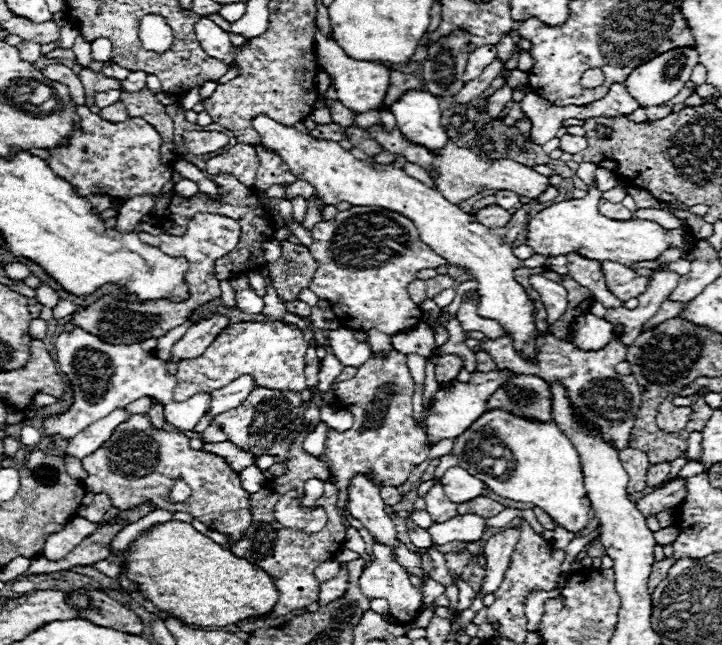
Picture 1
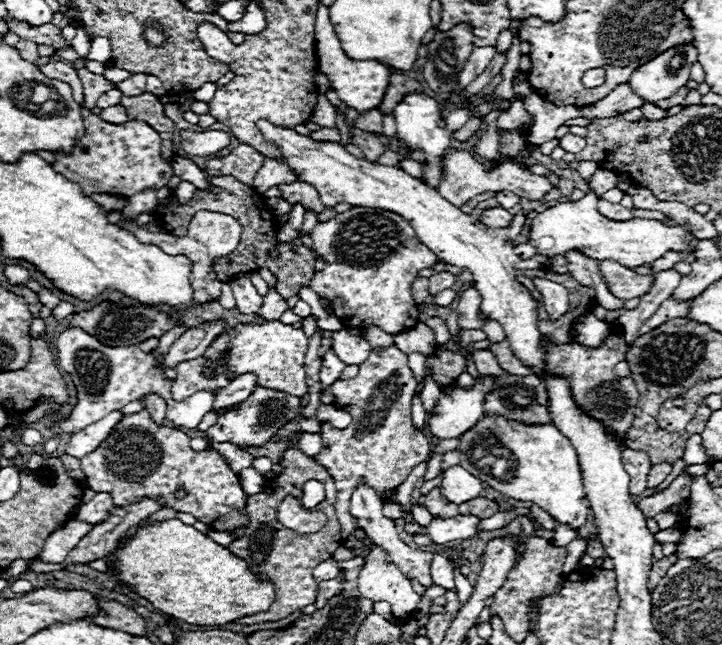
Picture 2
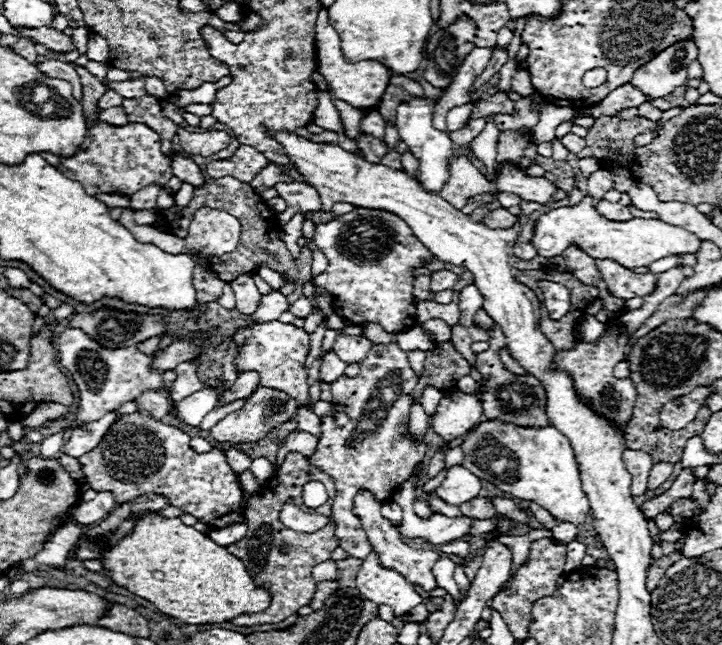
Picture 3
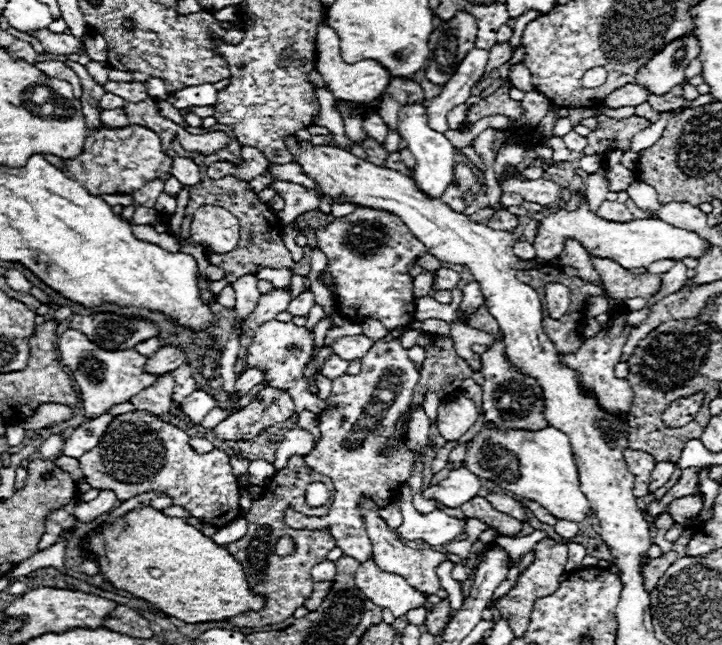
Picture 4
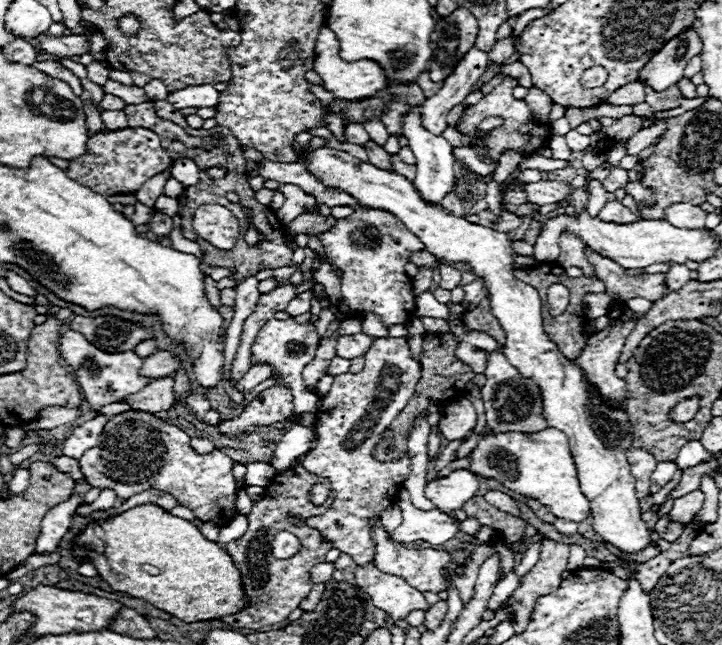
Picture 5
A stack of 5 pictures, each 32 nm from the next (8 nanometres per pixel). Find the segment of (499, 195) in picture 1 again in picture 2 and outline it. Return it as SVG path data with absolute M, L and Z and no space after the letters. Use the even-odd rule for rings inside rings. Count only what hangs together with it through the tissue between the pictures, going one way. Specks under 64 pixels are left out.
M496 192L496 200L498 200L498 204L502 206L502 208L512 208L512 206L516 206L518 202L520 202L520 196L516 196L514 192Z

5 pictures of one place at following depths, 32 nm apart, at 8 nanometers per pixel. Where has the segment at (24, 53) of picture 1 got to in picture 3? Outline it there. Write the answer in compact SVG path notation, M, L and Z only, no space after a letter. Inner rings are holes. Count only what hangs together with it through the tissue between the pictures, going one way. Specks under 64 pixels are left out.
M20 38L14 46L12 46L12 50L14 52L18 52L22 58L26 58L28 62L36 62L36 58L38 58L38 52L36 52L36 44L34 42L30 42L30 40L24 40L24 38Z

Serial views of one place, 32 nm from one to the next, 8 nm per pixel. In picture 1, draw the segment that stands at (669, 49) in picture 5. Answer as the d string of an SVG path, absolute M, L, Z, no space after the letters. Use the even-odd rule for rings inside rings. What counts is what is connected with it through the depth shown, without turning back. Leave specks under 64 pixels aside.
M676 48L672 52L664 52L656 56L654 60L648 60L648 64L640 64L640 68L636 68L636 72L632 72L632 76L628 76L624 84L630 96L636 96L636 100L640 100L642 108L660 106L672 100L684 88L696 64L698 64L698 52L694 48Z

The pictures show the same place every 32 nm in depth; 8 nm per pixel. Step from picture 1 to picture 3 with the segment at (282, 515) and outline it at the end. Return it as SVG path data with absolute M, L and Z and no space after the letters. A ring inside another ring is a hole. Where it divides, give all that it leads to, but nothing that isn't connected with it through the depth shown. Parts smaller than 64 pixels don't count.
M288 500L284 506L282 506L282 512L280 512L280 522L292 530L300 530L300 532L314 532L314 530L320 530L324 528L330 518L328 516L322 516L322 514L306 514L302 512L300 508L296 508L296 504L292 500Z

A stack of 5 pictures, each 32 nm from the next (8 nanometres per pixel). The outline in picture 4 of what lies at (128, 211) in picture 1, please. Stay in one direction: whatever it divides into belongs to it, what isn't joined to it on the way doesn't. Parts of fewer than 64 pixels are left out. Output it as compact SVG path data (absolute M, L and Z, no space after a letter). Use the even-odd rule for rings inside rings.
M152 180L148 182L144 188L140 188L140 192L134 192L132 198L132 206L144 206L144 208L154 208L158 194L164 190L164 182L162 180Z

